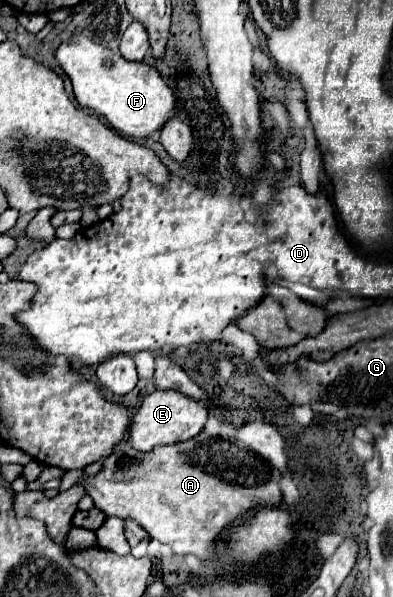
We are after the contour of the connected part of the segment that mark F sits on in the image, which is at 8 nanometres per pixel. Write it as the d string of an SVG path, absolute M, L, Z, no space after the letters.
M74 35L58 45L54 57L70 77L80 107L102 115L124 137L148 137L174 115L172 89L164 83L160 73L146 63L126 61L120 53L112 53L84 35Z

